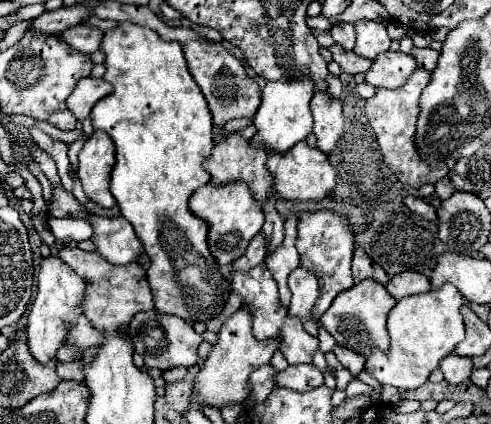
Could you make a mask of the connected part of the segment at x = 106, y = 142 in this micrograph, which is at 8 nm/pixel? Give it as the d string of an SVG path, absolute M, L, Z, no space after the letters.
M95 131L79 153L77 177L85 195L101 207L113 207L115 199L109 191L111 167L115 163L115 145L105 131Z

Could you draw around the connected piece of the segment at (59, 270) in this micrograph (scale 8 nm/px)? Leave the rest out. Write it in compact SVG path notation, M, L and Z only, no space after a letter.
M49 257L41 261L39 277L37 277L37 297L33 299L31 313L27 317L27 345L29 353L39 363L49 363L57 359L57 351L65 345L65 337L73 327L73 321L83 313L83 295L85 295L85 281L73 273L69 265L65 265L57 257Z

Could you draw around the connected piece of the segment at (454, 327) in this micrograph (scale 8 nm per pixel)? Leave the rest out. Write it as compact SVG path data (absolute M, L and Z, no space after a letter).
M445 283L441 289L431 289L429 293L411 295L393 307L389 313L387 329L391 337L389 353L373 351L373 355L367 361L367 371L383 385L393 385L397 389L417 389L421 387L431 371L451 355L465 339L463 329L463 317L461 317L463 297L455 285Z

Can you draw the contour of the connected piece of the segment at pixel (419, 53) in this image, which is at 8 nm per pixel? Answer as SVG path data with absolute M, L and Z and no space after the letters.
M413 47L411 55L417 59L417 65L419 65L421 69L425 69L425 71L433 71L435 65L437 65L437 59L439 59L439 51L429 49L429 47L427 47L427 49L417 49L417 47Z

